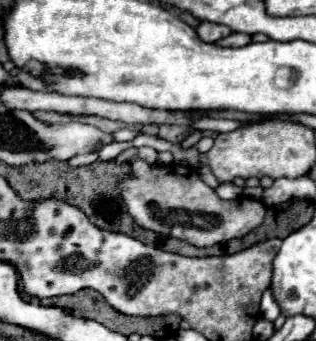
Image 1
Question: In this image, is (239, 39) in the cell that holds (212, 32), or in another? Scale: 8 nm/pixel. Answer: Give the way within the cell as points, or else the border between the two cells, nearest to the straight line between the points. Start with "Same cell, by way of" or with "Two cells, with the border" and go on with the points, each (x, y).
Two cells, with the border (218, 43), (221, 39), (230, 36), (232, 32)

